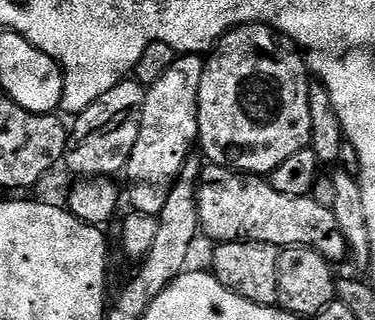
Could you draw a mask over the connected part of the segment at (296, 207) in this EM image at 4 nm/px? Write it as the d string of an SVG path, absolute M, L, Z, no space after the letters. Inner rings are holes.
M209 164L201 170L201 181L197 184L197 205L201 232L209 235L217 244L250 240L274 244L278 250L301 244L323 254L330 262L338 262L349 256L347 238L343 238L339 222L335 222L332 208L319 206L312 195L279 194L279 190L269 185L268 179Z

